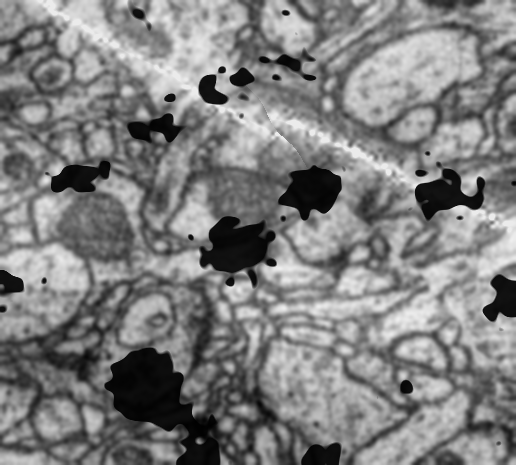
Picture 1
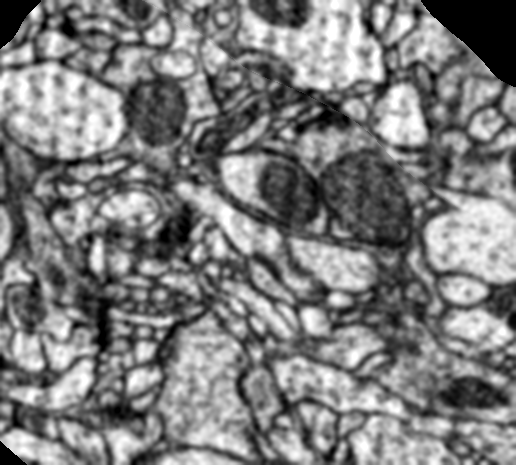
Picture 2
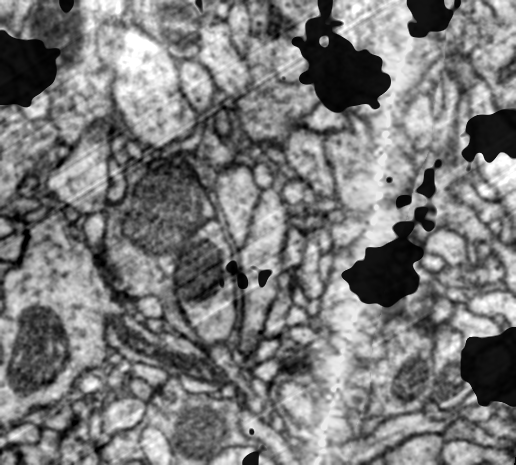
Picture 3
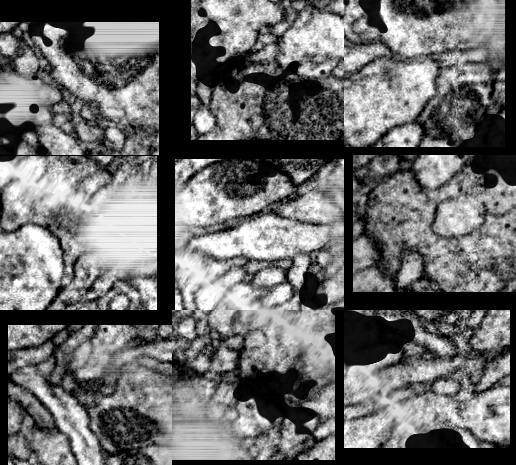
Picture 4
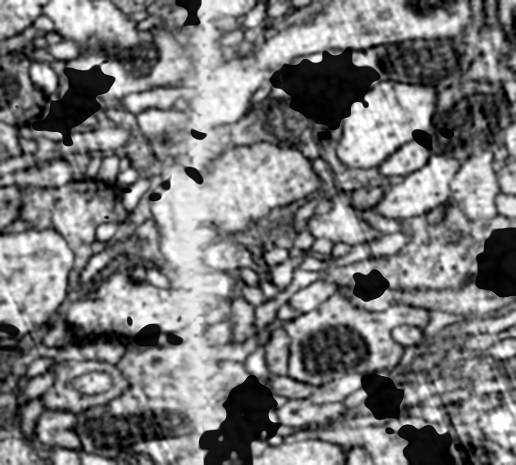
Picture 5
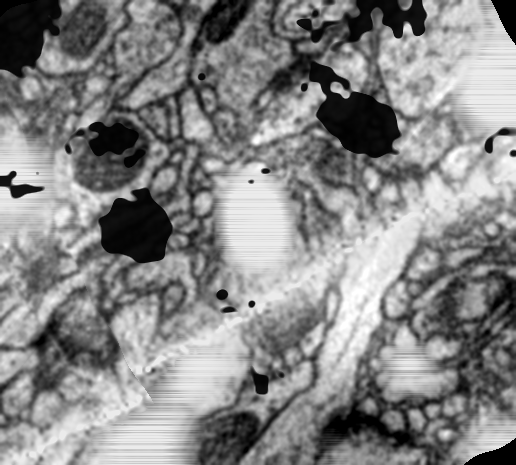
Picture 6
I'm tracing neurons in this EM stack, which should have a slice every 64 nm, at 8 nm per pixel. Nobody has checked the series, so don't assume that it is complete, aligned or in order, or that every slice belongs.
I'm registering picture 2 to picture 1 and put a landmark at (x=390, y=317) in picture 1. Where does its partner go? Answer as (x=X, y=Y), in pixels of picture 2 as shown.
(x=316, y=371)

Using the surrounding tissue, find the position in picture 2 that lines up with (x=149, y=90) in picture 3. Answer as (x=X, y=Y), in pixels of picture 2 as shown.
(x=474, y=248)

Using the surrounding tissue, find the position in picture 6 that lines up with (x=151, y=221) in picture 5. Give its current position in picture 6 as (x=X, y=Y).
(x=348, y=181)

